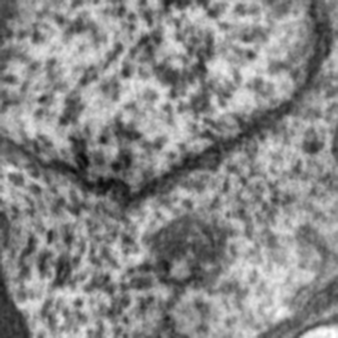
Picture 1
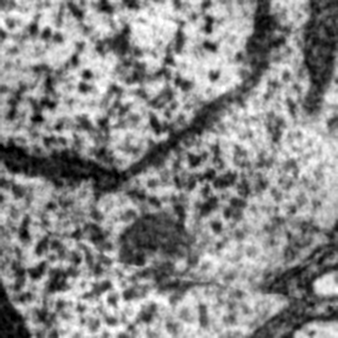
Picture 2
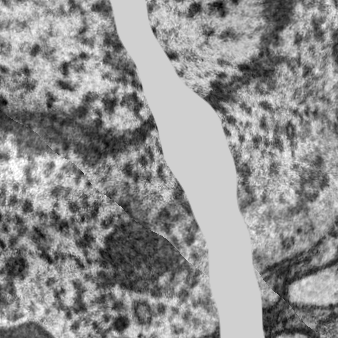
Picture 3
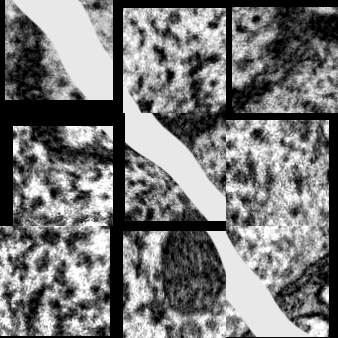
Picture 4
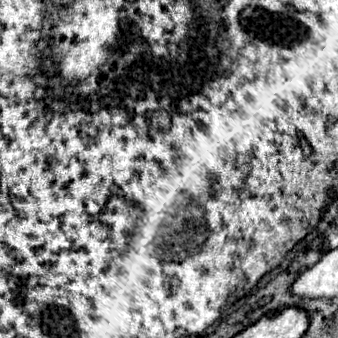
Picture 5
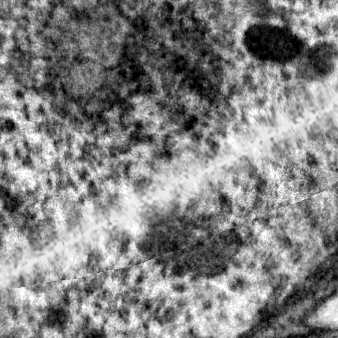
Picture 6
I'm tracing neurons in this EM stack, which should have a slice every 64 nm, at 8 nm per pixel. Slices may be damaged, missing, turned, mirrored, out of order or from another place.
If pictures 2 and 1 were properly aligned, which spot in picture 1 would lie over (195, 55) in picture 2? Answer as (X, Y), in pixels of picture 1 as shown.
(229, 64)

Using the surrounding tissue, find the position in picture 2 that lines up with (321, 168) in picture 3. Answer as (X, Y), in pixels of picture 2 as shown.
(312, 170)

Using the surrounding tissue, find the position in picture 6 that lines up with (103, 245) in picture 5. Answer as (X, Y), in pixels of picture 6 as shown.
(119, 260)

